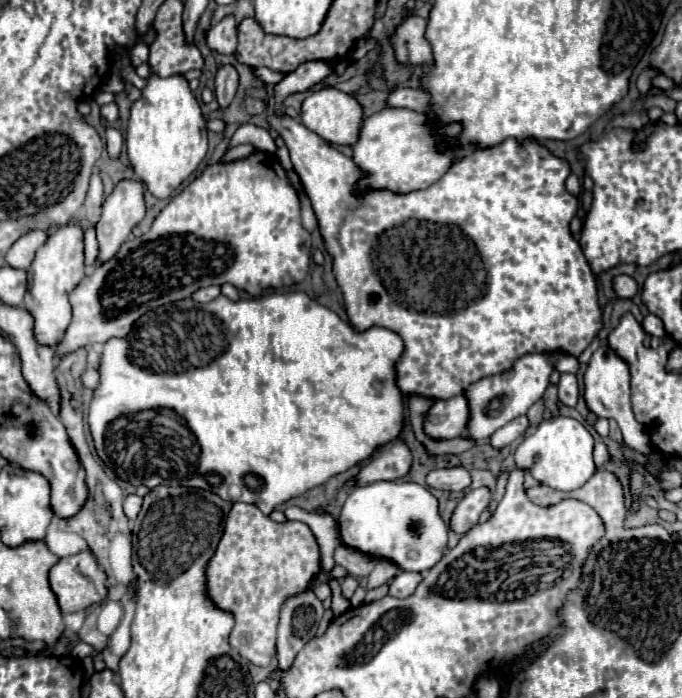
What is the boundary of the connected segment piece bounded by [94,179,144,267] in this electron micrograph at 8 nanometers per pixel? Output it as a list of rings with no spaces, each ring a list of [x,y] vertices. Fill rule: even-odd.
[[[134,179],[120,181],[110,197],[102,205],[102,215],[96,223],[98,257],[94,265],[102,265],[112,259],[134,225],[144,217],[144,195],[142,185],[134,185]]]

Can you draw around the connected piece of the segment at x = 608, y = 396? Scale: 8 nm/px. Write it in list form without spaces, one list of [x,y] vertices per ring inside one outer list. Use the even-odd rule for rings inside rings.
[[[600,345],[598,351],[592,355],[588,367],[586,367],[586,373],[584,373],[584,401],[586,401],[586,407],[592,413],[596,413],[598,417],[618,421],[622,433],[626,435],[626,445],[628,447],[632,447],[634,451],[638,451],[642,455],[646,455],[652,449],[648,429],[644,425],[640,425],[634,419],[634,413],[632,413],[628,365],[608,345]]]

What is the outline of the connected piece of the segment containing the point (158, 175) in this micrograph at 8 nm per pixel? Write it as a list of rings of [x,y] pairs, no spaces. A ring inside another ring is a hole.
[[[150,75],[148,85],[142,89],[142,97],[132,105],[126,147],[134,173],[156,199],[168,199],[180,183],[196,171],[208,149],[206,123],[200,105],[182,75],[166,79]]]

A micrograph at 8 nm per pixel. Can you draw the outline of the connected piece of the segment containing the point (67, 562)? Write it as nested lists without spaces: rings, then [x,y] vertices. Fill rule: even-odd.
[[[92,551],[62,557],[50,569],[50,587],[58,595],[62,613],[84,611],[86,607],[106,599],[104,571],[98,567]]]

